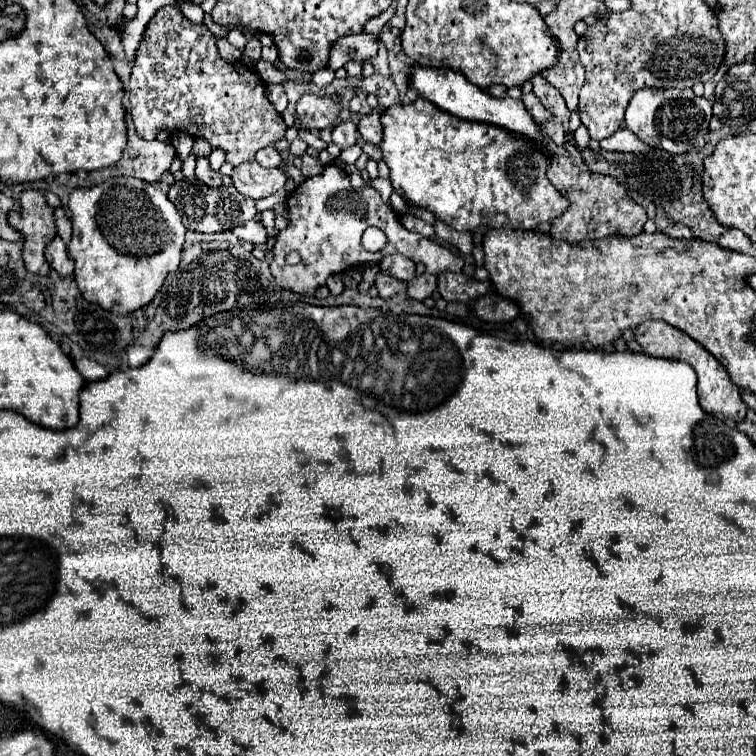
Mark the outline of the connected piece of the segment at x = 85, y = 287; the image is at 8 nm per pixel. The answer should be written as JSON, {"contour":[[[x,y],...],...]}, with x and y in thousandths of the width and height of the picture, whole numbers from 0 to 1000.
{"contour":[[[161,233],[146,235],[119,251],[98,251],[93,257],[93,278],[98,307],[90,333],[77,312],[66,320],[58,339],[82,368],[98,362],[116,399],[156,418],[175,415],[198,402],[220,365],[235,357],[246,299],[220,254],[204,243]]]}

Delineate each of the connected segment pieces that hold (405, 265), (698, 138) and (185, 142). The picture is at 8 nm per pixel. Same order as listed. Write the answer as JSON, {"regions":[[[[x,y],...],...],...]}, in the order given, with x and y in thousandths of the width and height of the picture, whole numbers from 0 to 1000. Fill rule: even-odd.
{"regions":[[[[526,336],[505,341],[500,352],[503,352],[503,360],[508,360],[511,365],[519,365],[524,370],[532,370],[532,373],[540,373],[550,357],[550,352],[540,341],[532,341]]],[[[849,116],[844,119],[828,146],[828,169],[862,196],[876,196],[886,204],[905,204],[931,193],[937,161],[942,156],[942,138],[931,127],[921,127],[913,116]]],[[[230,177],[228,185],[225,185],[225,190],[230,193],[233,206],[235,206],[238,212],[246,212],[246,209],[249,209],[254,201],[255,189],[257,184],[250,177]]]]}

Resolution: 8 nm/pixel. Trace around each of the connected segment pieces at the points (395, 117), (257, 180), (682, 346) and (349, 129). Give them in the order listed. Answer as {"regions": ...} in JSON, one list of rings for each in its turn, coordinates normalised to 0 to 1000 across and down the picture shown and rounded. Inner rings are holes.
{"regions":[[[[553,130],[545,138],[516,140],[505,151],[508,185],[503,188],[508,214],[516,222],[516,241],[521,254],[548,272],[569,278],[579,291],[590,294],[601,304],[627,304],[632,299],[677,299],[685,304],[706,304],[717,294],[738,288],[751,267],[733,251],[722,235],[725,212],[720,204],[704,198],[701,188],[688,185],[669,172],[648,164],[619,161],[603,156],[563,130]]],[[[323,214],[312,220],[304,235],[320,259],[331,259],[336,265],[360,259],[365,251],[376,249],[381,238],[370,222],[347,222],[341,214]]],[[[857,423],[857,426],[849,426],[839,437],[839,447],[854,468],[886,474],[886,476],[902,476],[918,487],[918,492],[923,495],[923,524],[926,524],[929,542],[934,542],[937,548],[944,548],[944,550],[966,553],[971,558],[984,556],[989,540],[979,526],[979,513],[971,511],[971,505],[966,505],[966,497],[960,495],[958,484],[934,460],[929,460],[929,455],[923,455],[918,447],[913,447],[907,439],[899,439],[897,434],[889,434],[873,423]]],[[[466,159],[452,161],[439,172],[439,188],[450,196],[460,196],[460,193],[471,190],[471,185],[474,185],[474,175],[471,175],[471,164]]]]}

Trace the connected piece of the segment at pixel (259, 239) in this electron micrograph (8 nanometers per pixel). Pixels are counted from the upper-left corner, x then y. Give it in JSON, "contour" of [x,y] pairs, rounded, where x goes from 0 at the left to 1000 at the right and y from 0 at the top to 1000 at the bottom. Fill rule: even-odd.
{"contour":[[[325,294],[325,296],[320,296],[320,299],[307,302],[307,307],[310,307],[317,317],[325,317],[325,320],[331,320],[331,323],[336,323],[336,325],[352,323],[352,317],[354,317],[347,294]]]}

